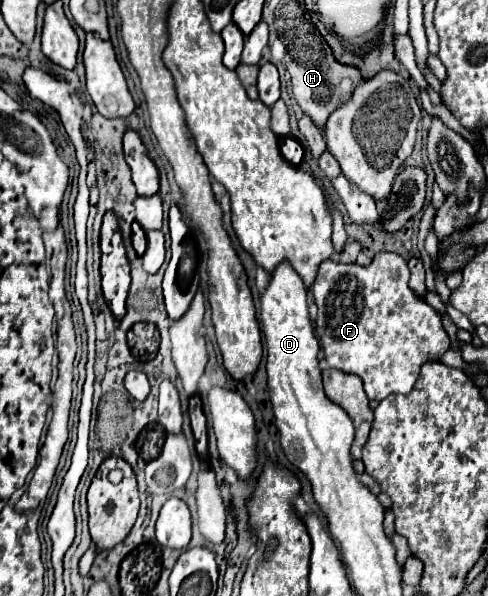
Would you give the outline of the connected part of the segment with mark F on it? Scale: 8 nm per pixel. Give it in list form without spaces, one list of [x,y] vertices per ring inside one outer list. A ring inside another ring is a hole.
[[[378,253],[368,267],[324,261],[312,287],[318,305],[316,327],[322,333],[320,343],[330,367],[358,375],[364,383],[368,399],[382,401],[392,393],[410,393],[418,379],[422,363],[436,359],[450,347],[450,339],[442,327],[440,315],[422,299],[416,299],[408,287],[410,269],[398,253]]]

